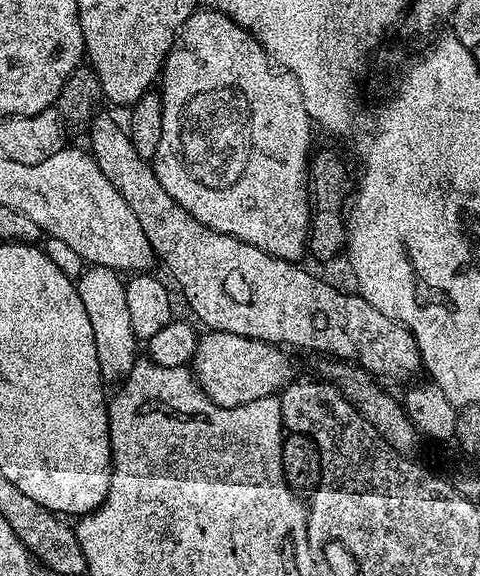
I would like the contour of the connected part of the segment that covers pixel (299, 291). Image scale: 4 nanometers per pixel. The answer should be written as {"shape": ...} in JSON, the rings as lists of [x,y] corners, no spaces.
{"shape":[[[95,115],[89,121],[89,132],[88,151],[93,156],[96,166],[100,166],[100,174],[104,174],[104,178],[108,178],[112,186],[116,186],[116,194],[120,194],[128,210],[136,214],[157,263],[163,264],[170,271],[170,276],[178,283],[187,306],[194,311],[193,319],[199,325],[207,324],[205,327],[211,332],[240,334],[253,340],[262,340],[265,344],[285,346],[287,349],[307,348],[310,352],[339,356],[342,359],[339,361],[349,362],[379,381],[410,380],[417,372],[423,371],[422,351],[414,341],[414,335],[404,325],[388,318],[388,314],[380,314],[380,310],[376,310],[372,302],[353,291],[337,292],[320,277],[298,268],[302,266],[297,263],[276,258],[248,242],[240,242],[234,236],[220,234],[196,222],[170,197],[164,186],[160,186],[153,167],[144,158],[140,158],[140,154],[136,154],[129,131],[122,129],[121,132],[112,117]]]}

